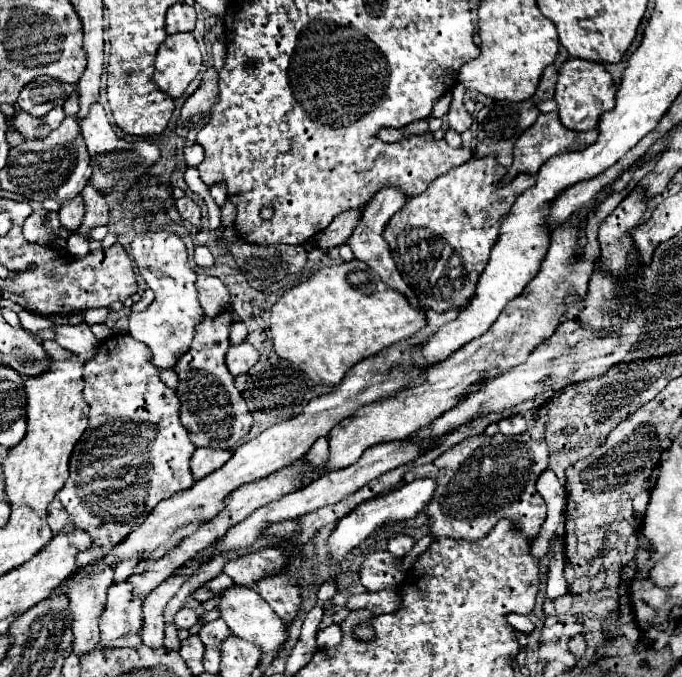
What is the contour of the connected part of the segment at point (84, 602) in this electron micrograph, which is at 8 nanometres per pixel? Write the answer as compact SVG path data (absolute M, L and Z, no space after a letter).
M107 566L103 572L87 580L82 580L68 589L72 619L72 651L82 657L96 649L98 645L98 617L106 605L107 591L113 583L113 567Z

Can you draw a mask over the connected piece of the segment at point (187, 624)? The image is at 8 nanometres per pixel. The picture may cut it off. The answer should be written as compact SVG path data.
M190 607L180 609L178 615L176 615L176 627L190 629L196 621L198 621L198 613L196 613L196 609L190 609Z

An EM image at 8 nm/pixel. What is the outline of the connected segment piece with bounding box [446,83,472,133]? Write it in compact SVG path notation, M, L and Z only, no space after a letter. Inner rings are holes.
M456 85L452 89L452 105L450 105L450 111L446 115L446 121L448 121L448 127L454 129L456 133L464 133L466 129L470 129L472 125L472 117L470 113L466 111L464 103L462 103L462 97L464 97L464 85Z

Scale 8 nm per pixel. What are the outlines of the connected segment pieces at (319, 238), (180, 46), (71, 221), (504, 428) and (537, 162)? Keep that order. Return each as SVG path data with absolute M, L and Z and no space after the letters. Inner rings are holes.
M354 209L340 213L322 233L314 235L318 247L326 251L326 249L332 249L336 245L342 245L352 235L352 229L358 225L360 217L362 217L362 213L354 213Z
M172 33L160 45L154 81L170 97L180 97L202 69L200 45L192 33Z
M82 195L66 201L66 203L60 207L60 221L62 221L62 225L64 225L66 229L70 229L70 231L76 231L76 229L80 227L80 223L82 223L84 211L86 211L86 207L84 207Z
M512 415L512 417L498 421L498 427L500 427L500 433L504 433L504 435L518 435L518 433L528 431L528 425L526 425L524 417L520 417L520 415Z
M546 113L546 115L538 115L536 123L526 129L526 133L522 133L522 137L518 137L516 145L514 145L514 163L508 167L508 175L510 177L516 177L520 173L528 173L528 175L536 175L538 169L554 155L562 153L564 149L584 149L588 147L590 143L596 141L596 131L586 131L586 133L578 133L578 131L570 131L566 129L560 119L558 119L558 113Z

